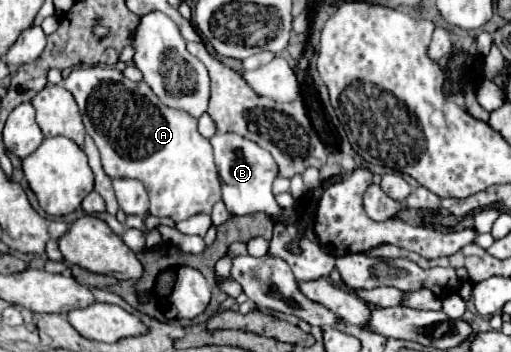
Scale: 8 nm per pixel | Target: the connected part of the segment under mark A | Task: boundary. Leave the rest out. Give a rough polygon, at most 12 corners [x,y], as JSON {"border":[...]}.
{"border":[[113,67],[63,79],[111,179],[151,215],[211,213],[221,183],[195,117]]}

